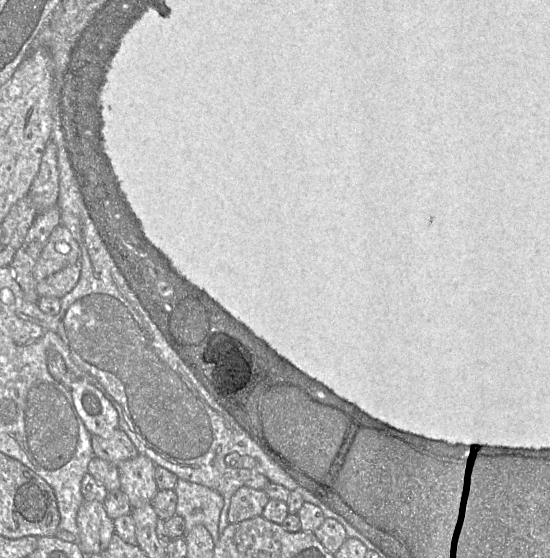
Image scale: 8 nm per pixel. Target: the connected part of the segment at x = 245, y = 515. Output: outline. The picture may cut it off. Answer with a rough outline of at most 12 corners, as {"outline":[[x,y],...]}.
{"outline":[[243,485],[231,498],[229,523],[261,516],[265,491]]}

